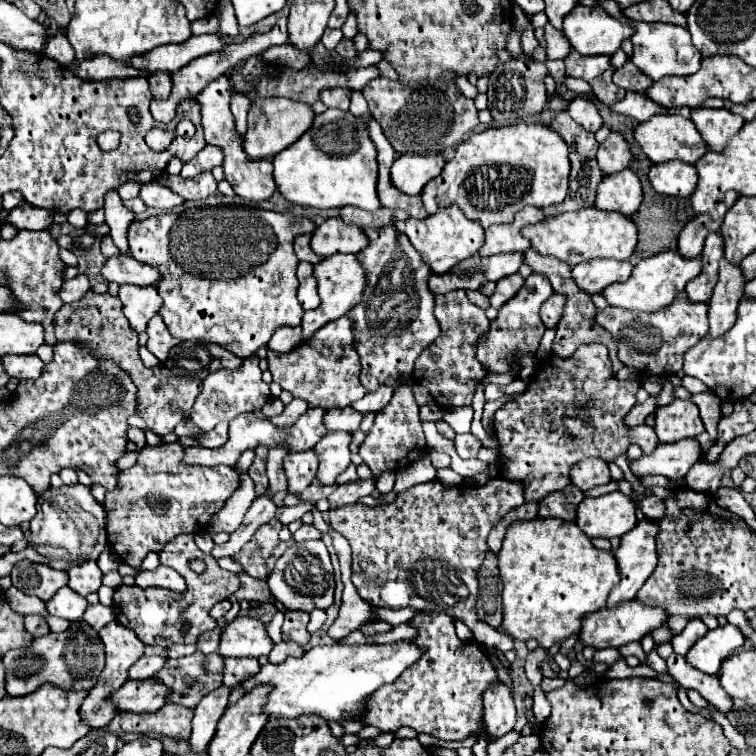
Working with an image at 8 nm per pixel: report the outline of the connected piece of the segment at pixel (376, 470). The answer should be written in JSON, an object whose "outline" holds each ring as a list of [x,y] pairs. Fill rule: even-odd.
{"outline":[[[401,387],[401,391],[393,393],[393,399],[387,403],[385,411],[377,413],[373,427],[359,449],[359,455],[363,457],[363,463],[371,469],[373,479],[377,479],[383,471],[395,471],[405,467],[411,461],[411,455],[417,447],[419,451],[427,447],[419,421],[419,405],[413,399],[411,387]]]}

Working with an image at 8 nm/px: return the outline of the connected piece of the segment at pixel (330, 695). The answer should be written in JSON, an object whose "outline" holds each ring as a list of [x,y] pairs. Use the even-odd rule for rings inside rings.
{"outline":[[[399,641],[391,645],[323,645],[309,649],[303,657],[287,659],[281,665],[267,663],[261,671],[243,683],[249,691],[255,685],[271,683],[273,691],[265,713],[271,717],[299,717],[321,715],[325,721],[353,721],[365,711],[365,699],[385,683],[393,683],[407,667],[411,667],[421,655],[423,647],[411,641]]]}

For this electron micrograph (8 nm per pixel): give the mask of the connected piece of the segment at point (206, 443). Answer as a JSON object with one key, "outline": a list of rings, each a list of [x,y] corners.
{"outline":[[[217,423],[217,427],[209,433],[205,433],[199,441],[201,441],[203,447],[209,447],[209,449],[223,447],[225,441],[227,441],[227,423]]]}

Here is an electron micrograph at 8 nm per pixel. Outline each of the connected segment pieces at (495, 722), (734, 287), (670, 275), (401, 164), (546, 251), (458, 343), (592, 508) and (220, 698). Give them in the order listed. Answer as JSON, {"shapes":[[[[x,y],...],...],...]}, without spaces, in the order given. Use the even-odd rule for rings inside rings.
{"shapes":[[[[495,683],[485,689],[483,695],[483,721],[487,735],[503,737],[507,731],[513,729],[515,725],[515,703],[513,703],[513,693],[511,687],[505,683]]],[[[721,259],[719,267],[719,283],[715,285],[713,297],[709,301],[709,333],[723,335],[727,333],[737,319],[737,305],[743,297],[745,277],[741,275],[741,267],[733,267],[733,263],[725,263]]],[[[659,253],[647,259],[641,259],[631,277],[625,283],[611,283],[605,287],[603,297],[613,307],[635,309],[635,311],[659,311],[673,303],[675,295],[685,289],[685,285],[701,273],[701,259],[681,259],[677,253]]],[[[401,155],[395,159],[391,167],[391,179],[393,185],[407,193],[407,195],[419,195],[427,181],[437,177],[445,165],[443,155]]],[[[597,207],[561,213],[557,217],[547,217],[537,225],[527,225],[523,235],[531,241],[531,247],[541,255],[557,257],[571,267],[595,257],[609,257],[617,261],[625,261],[631,257],[637,245],[637,227],[635,223],[621,213],[605,213]]],[[[463,289],[435,295],[435,317],[441,325],[441,335],[433,341],[433,347],[421,353],[417,367],[413,371],[415,383],[429,389],[433,401],[443,409],[455,409],[471,405],[475,395],[475,385],[485,379],[487,371],[477,361],[477,343],[489,333],[489,319],[483,309],[469,303]]],[[[615,491],[601,497],[585,497],[577,509],[577,521],[587,537],[621,537],[637,523],[631,497]]],[[[221,685],[217,691],[211,691],[197,707],[195,707],[195,717],[193,717],[193,733],[191,733],[191,749],[193,751],[205,751],[207,745],[211,743],[215,735],[215,727],[227,709],[227,699],[229,699],[231,689]]]]}

